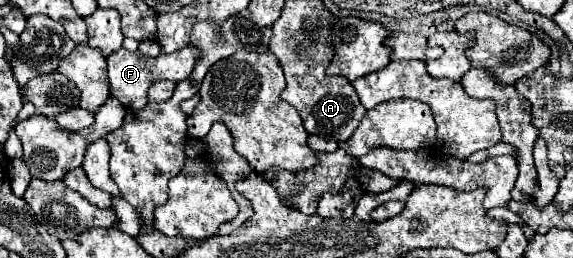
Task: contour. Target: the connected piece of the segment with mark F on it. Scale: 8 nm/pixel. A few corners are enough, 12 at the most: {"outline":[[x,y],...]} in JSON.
{"outline":[[188,45],[150,59],[120,49],[106,57],[110,95],[126,109],[148,103],[160,79],[184,81],[200,53]]}

